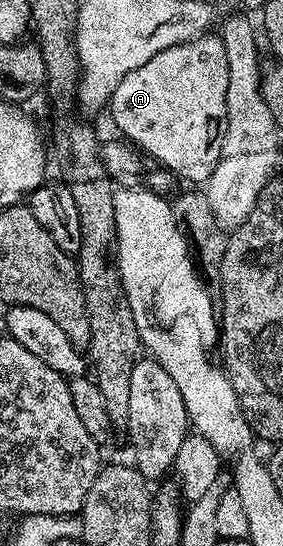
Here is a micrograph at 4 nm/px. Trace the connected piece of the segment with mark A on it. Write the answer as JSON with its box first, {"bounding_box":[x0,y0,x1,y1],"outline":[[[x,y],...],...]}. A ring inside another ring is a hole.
{"bounding_box":[109,36,229,183],"outline":[[[211,36],[194,37],[191,41],[177,43],[177,47],[169,47],[158,55],[153,55],[153,59],[149,59],[149,63],[141,63],[141,67],[137,67],[137,71],[129,71],[129,75],[125,75],[125,79],[121,79],[121,83],[117,83],[117,91],[113,91],[109,102],[111,121],[124,133],[120,134],[130,144],[146,154],[148,158],[151,156],[155,163],[175,174],[176,178],[183,180],[184,177],[187,181],[199,181],[199,183],[205,183],[211,178],[217,163],[221,159],[221,143],[225,139],[225,123],[227,122],[227,116],[225,115],[225,91],[229,88],[229,63],[225,59],[225,43],[222,36]]]}

